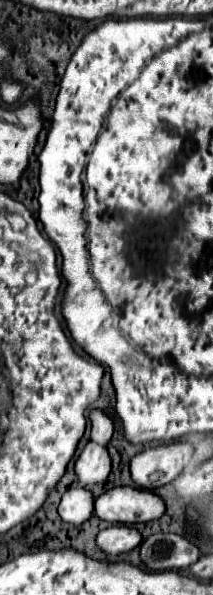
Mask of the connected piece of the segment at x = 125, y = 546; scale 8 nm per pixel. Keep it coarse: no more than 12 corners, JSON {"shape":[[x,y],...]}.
{"shape":[[110,526],[96,538],[108,554],[124,554],[142,542],[134,526]]}

